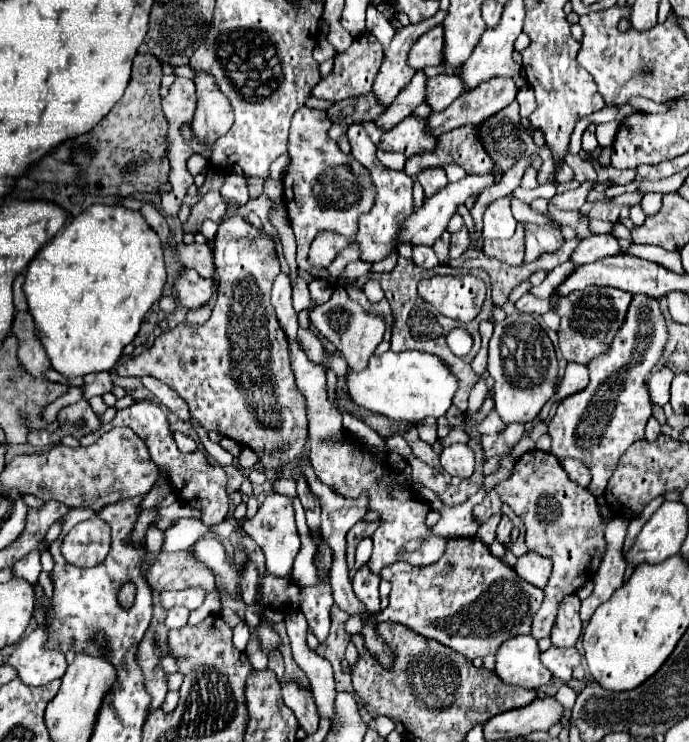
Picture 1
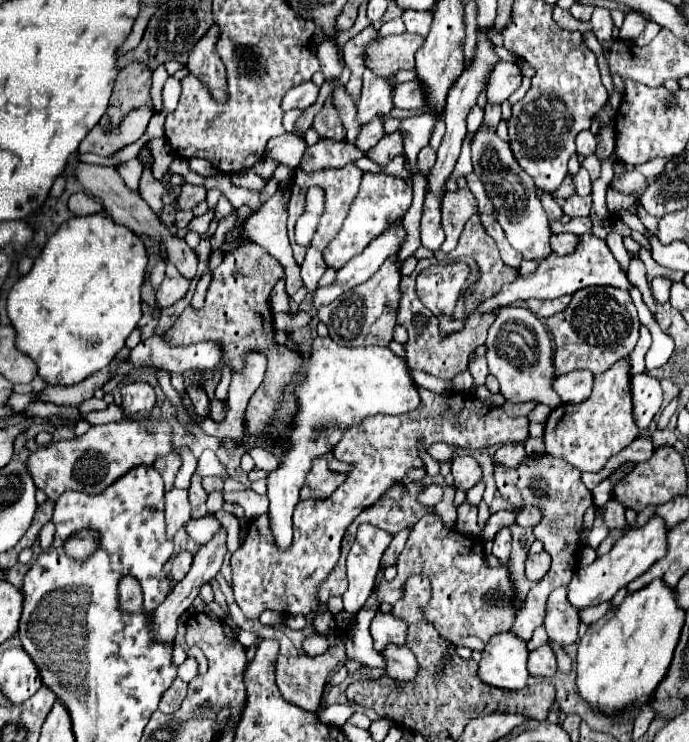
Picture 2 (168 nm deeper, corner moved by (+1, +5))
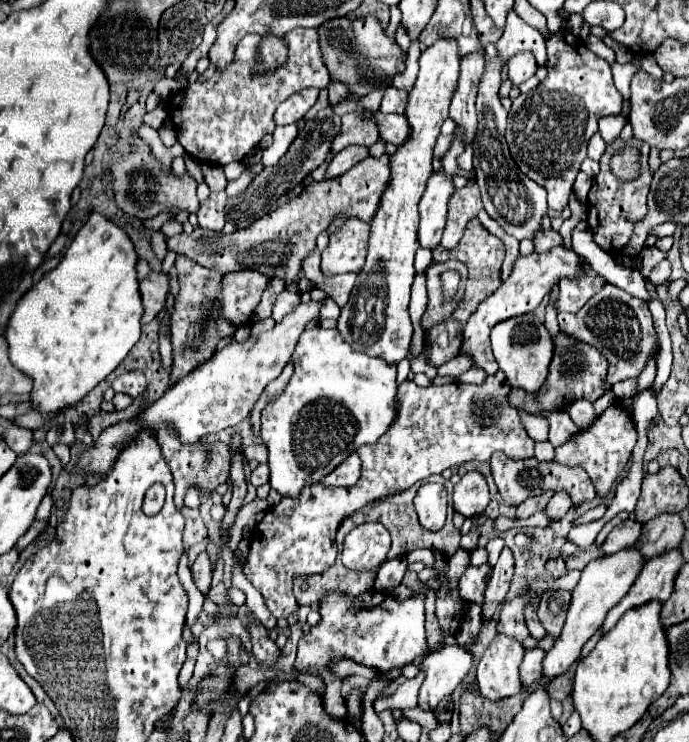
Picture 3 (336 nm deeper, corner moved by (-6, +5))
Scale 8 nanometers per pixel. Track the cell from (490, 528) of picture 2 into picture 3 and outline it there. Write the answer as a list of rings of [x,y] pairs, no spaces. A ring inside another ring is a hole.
[[[552,493],[530,497],[526,503],[522,503],[520,507],[516,507],[516,519],[526,519],[526,517],[534,515],[536,511],[542,511],[546,507],[546,503],[548,503],[550,497],[552,497]]]

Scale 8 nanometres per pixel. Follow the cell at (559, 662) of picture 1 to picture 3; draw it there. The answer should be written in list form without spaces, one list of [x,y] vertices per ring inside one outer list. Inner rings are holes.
[[[544,649],[526,651],[524,661],[520,665],[520,679],[522,679],[524,689],[532,689],[534,683],[540,683],[544,679],[544,675],[542,675],[542,671],[544,671],[544,667],[542,667],[544,653],[546,653]]]

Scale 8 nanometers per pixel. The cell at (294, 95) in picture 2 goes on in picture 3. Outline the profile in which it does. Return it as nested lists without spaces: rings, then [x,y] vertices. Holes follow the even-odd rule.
[[[314,87],[294,93],[292,97],[288,97],[288,101],[278,105],[278,109],[274,113],[276,125],[296,123],[298,119],[302,119],[306,115],[306,111],[316,103],[316,99],[318,99],[318,89],[314,89]]]

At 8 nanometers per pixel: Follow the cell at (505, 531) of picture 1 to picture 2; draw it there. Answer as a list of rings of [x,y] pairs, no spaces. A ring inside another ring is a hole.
[[[501,529],[493,539],[493,555],[499,559],[501,565],[505,565],[509,561],[509,553],[511,553],[511,533],[509,529]]]

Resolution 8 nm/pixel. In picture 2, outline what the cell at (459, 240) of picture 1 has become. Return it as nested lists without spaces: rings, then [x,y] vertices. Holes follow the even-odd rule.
[[[459,187],[455,191],[447,191],[443,197],[443,231],[445,241],[441,245],[443,253],[449,253],[457,247],[459,235],[463,231],[463,225],[471,215],[477,211],[477,199],[469,191],[469,187]]]

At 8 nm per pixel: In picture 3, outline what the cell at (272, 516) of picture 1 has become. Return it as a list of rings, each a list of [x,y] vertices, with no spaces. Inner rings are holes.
[[[320,325],[306,329],[300,335],[292,361],[294,375],[286,385],[286,391],[262,411],[262,439],[270,453],[270,485],[282,497],[296,497],[304,485],[314,485],[326,477],[354,449],[376,443],[396,417],[396,365],[388,365],[380,357],[352,351],[338,329],[324,329]]]

